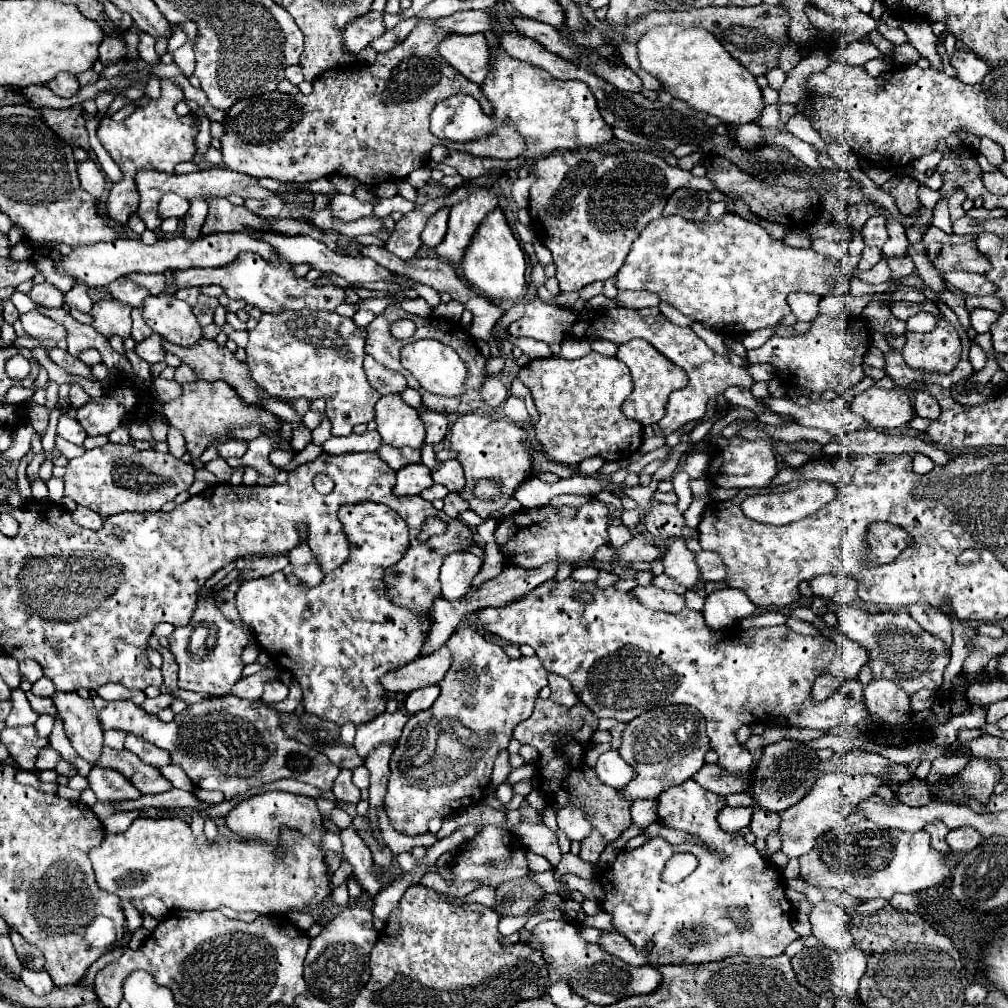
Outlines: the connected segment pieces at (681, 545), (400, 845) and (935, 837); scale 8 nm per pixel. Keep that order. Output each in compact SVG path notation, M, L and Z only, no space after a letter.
M678 537L668 545L668 553L664 557L664 573L686 589L696 587L696 553L686 547L684 537Z
M384 811L378 813L378 825L380 825L380 831L382 831L382 837L386 841L386 847L394 853L394 855L400 855L404 851L412 851L414 847L426 847L426 845L434 845L436 843L436 837L432 833L426 833L426 835L404 835L404 833L396 833L386 817Z
M940 821L938 823L930 823L930 825L924 827L924 831L930 833L930 837L932 837L932 849L936 849L940 853L948 853L950 851L950 847L946 843L948 827L944 823L940 823Z

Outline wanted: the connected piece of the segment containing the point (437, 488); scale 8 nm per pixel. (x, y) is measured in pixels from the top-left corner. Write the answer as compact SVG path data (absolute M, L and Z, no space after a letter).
M434 483L432 487L424 489L424 493L420 493L420 497L422 497L422 499L428 499L428 501L434 501L434 499L444 499L446 493L448 493L448 489L444 489L444 485Z

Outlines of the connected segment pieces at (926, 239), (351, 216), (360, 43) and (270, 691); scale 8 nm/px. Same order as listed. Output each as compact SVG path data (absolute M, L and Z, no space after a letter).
M931 226L923 236L921 242L924 245L930 245L931 242L939 242L942 244L958 244L964 243L964 241L974 241L976 237L974 235L947 235L937 227Z
M338 193L330 207L334 217L340 217L342 221L356 221L360 217L368 217L374 211L374 203L378 201L378 197L374 201L358 201L354 195L342 195Z
M370 11L366 15L360 15L356 19L352 19L346 27L344 27L344 47L350 53L358 53L360 49L364 49L374 37L380 37L386 31L384 23L382 23L382 13L378 11Z
M270 681L264 685L264 693L262 693L262 701L266 705L272 705L272 703L280 703L284 701L288 695L288 689L280 683L280 681Z

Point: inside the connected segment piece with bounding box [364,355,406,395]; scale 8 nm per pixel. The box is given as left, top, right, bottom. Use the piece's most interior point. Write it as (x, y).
(384, 381)

